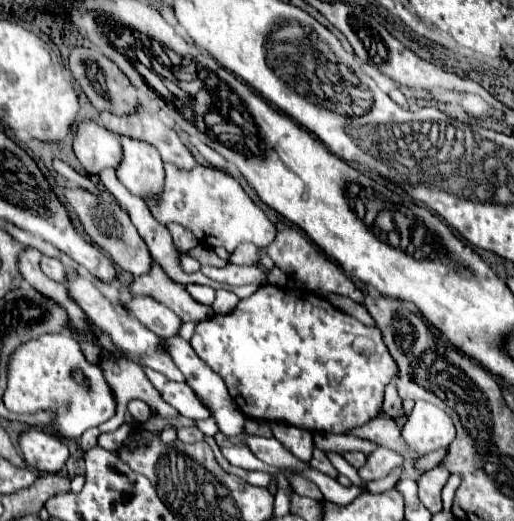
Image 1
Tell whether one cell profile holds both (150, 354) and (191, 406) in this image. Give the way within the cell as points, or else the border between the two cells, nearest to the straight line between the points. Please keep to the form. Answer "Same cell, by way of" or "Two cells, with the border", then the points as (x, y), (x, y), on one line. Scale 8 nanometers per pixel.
Two cells, with the border (144, 368), (150, 367), (162, 373), (171, 381), (186, 383)

